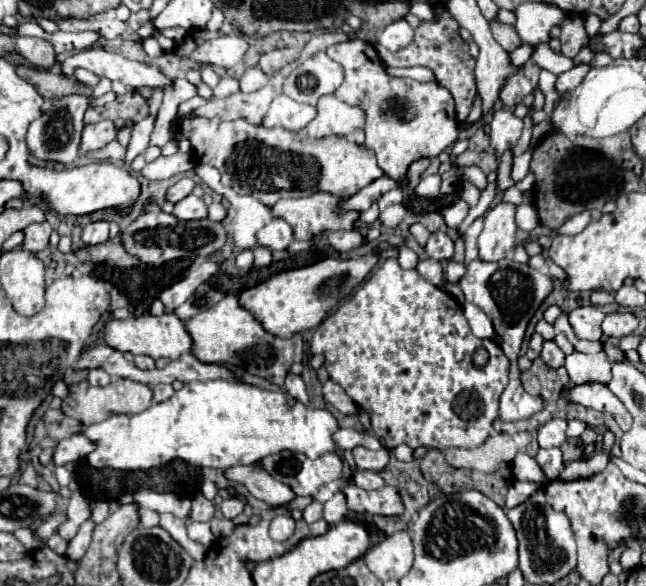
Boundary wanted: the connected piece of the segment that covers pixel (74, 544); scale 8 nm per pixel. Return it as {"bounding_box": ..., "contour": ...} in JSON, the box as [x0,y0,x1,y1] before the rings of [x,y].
{"bounding_box":[68,521,94,561],"contour":[[[86,521],[86,523],[80,527],[78,535],[76,535],[76,537],[70,541],[70,545],[68,545],[68,557],[70,557],[70,559],[80,561],[80,559],[84,557],[88,545],[90,545],[92,529],[94,529],[94,523],[92,523],[92,521]]]}

